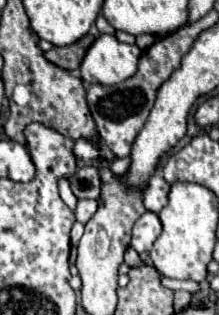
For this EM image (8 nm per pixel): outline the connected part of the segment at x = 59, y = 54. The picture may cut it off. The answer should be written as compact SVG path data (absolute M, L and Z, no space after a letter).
M84 35L82 39L78 39L74 45L66 45L66 47L52 47L50 51L44 53L44 57L54 63L60 69L66 71L74 71L80 67L80 61L86 53L86 49L92 45L94 37L92 35Z

